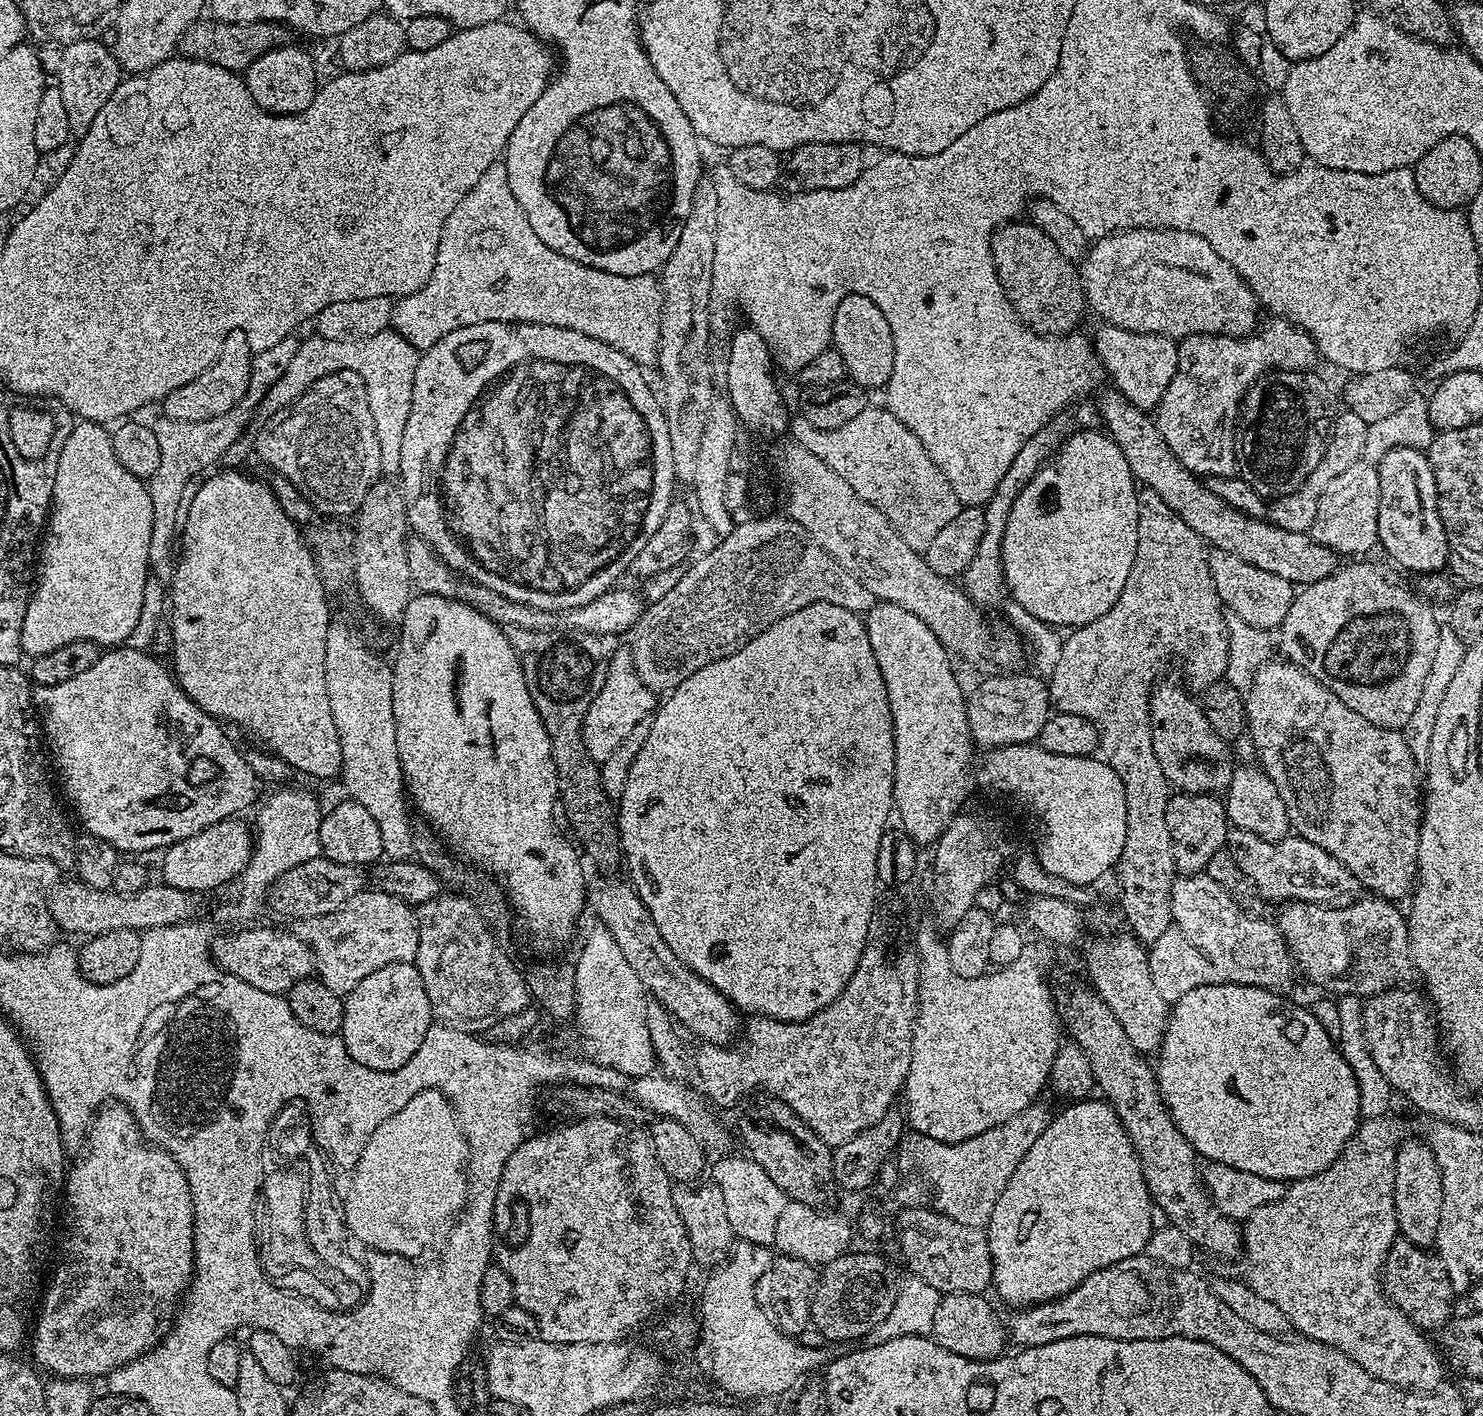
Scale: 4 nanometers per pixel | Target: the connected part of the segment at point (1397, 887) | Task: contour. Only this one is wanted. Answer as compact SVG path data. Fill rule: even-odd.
M1269 659L1260 665L1252 674L1252 679L1246 689L1244 701L1248 711L1247 735L1252 741L1255 755L1260 755L1259 767L1272 779L1274 786L1278 786L1278 794L1282 794L1282 802L1286 806L1286 814L1291 831L1297 836L1305 836L1314 846L1322 846L1326 854L1338 858L1354 878L1369 893L1383 896L1384 899L1400 902L1400 899L1411 893L1416 882L1416 859L1418 858L1418 838L1420 837L1420 822L1422 819L1422 776L1418 773L1418 766L1410 754L1410 746L1406 746L1403 731L1395 728L1380 728L1377 724L1366 722L1362 714L1354 714L1346 702L1342 702L1322 682L1318 682L1310 674L1306 674L1296 664L1290 664L1283 659Z

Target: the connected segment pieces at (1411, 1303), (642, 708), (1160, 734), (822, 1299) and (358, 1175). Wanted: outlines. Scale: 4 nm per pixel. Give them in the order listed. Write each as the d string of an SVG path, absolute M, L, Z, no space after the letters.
M1403 1238L1397 1239L1384 1260L1382 1283L1389 1302L1396 1304L1398 1310L1402 1310L1402 1314L1406 1314L1406 1318L1410 1318L1412 1325L1421 1332L1435 1333L1453 1319L1454 1291L1446 1266L1435 1251L1420 1248Z
M624 646L617 647L606 674L606 682L602 682L602 690L598 690L598 694L590 702L580 731L584 735L584 748L592 763L606 762L606 758L610 758L614 749L630 735L630 730L634 730L638 722L653 715L657 704L657 697L638 678L631 651Z
M1161 679L1148 697L1154 754L1158 758L1158 766L1162 766L1162 774L1169 785L1180 792L1223 793L1232 777L1233 749L1229 741L1214 734L1214 726L1206 722L1206 714L1197 697L1195 700L1191 696L1193 693L1181 684L1176 680Z
M847 1251L843 1256L834 1258L830 1263L823 1265L822 1271L819 1273L816 1288L812 1291L812 1322L811 1327L816 1328L817 1331L821 1333L825 1341L830 1342L830 1340L856 1340L852 1342L860 1342L867 1337L870 1333L884 1318L886 1314L890 1313L891 1307L894 1306L896 1295L898 1295L900 1290L900 1285L898 1283L898 1277L896 1278L896 1272L879 1256L879 1251L872 1251L870 1253L856 1253L854 1251Z
M427 1088L425 1091L420 1091L402 1108L402 1110L391 1115L390 1118L386 1119L375 1128L374 1134L370 1136L370 1140L366 1144L366 1148L362 1150L362 1154L359 1156L359 1162L356 1163L356 1167L351 1173L351 1176L353 1176L350 1182L348 1196L344 1198L344 1218L348 1224L349 1233L353 1237L356 1236L366 1245L366 1248L371 1251L382 1252L388 1255L404 1256L411 1260L417 1259L416 1256L420 1256L436 1246L437 1248L441 1247L447 1241L449 1233L452 1232L453 1226L456 1224L457 1220L459 1220L460 1213L467 1207L467 1169L468 1140L460 1125L459 1116L456 1115L454 1107L452 1107L449 1100L436 1089Z

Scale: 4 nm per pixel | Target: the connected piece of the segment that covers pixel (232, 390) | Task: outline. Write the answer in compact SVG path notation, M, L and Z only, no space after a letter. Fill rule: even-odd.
M235 328L217 351L216 361L209 364L208 369L201 372L197 380L186 382L186 386L178 386L169 396L163 397L163 415L178 422L206 422L210 418L218 418L218 414L226 414L226 410L234 407L242 394L246 394L253 355L249 333Z

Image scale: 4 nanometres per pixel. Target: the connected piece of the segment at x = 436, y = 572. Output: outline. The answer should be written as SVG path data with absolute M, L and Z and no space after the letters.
M419 538L409 539L406 550L406 562L410 566L412 582L417 593L425 596L449 596L452 600L465 600L472 608L485 612L495 624L518 628L520 630L538 630L539 632L586 632L588 634L602 634L603 636L619 637L620 632L631 633L640 621L642 603L628 588L613 587L603 592L598 598L586 602L582 606L568 608L565 612L551 612L534 606L526 606L522 602L514 602L486 586L476 584L473 580L461 578L453 568L430 546L430 542Z

